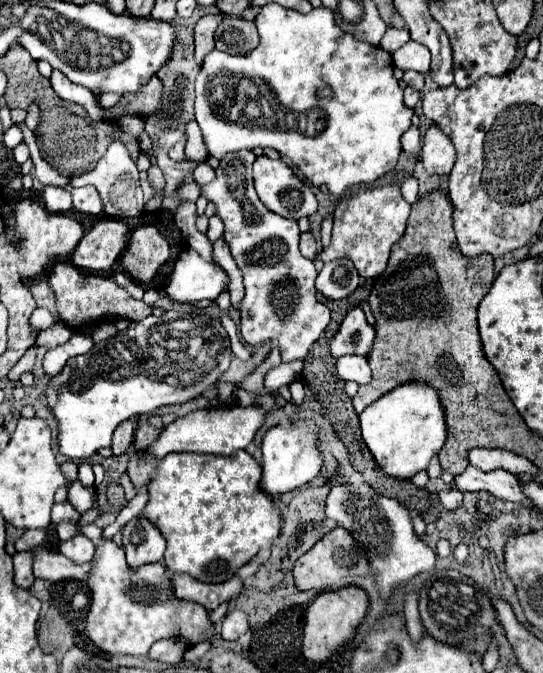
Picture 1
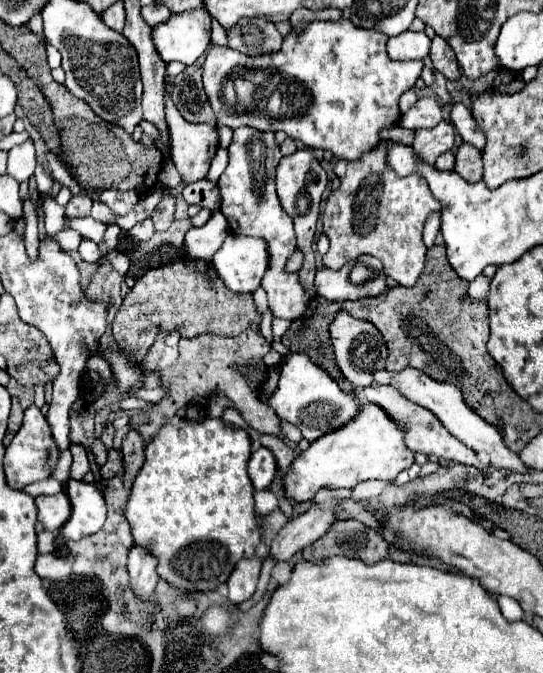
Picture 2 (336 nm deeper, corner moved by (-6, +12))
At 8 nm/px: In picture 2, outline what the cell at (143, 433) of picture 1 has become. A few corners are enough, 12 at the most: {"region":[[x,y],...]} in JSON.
{"region":[[136,430],[122,440],[124,482],[132,486],[144,464],[144,442]]}

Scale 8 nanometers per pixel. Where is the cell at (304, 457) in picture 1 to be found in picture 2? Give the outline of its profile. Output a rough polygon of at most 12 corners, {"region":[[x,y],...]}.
{"region":[[268,448],[252,452],[248,474],[256,490],[276,476],[276,460]]}

